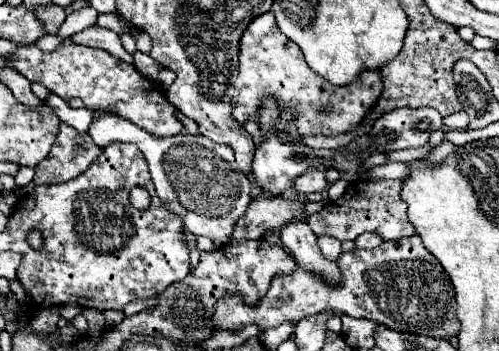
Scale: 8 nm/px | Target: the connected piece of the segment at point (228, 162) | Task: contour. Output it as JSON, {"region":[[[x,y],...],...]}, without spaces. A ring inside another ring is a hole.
{"region":[[[104,114],[94,120],[88,134],[100,148],[106,148],[112,142],[136,144],[148,162],[158,198],[172,214],[184,220],[186,230],[222,244],[232,240],[236,220],[246,212],[250,202],[250,180],[236,168],[230,146],[192,134],[156,138],[116,114]]]}

